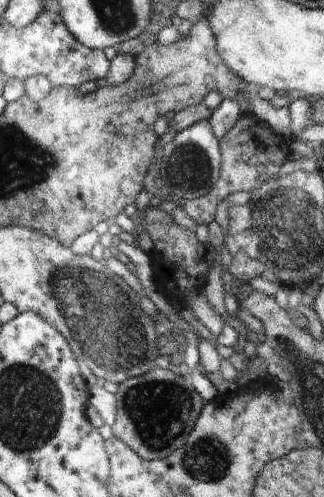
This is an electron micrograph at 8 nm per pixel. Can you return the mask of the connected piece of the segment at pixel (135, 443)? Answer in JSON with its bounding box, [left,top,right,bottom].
[113,366,205,461]

